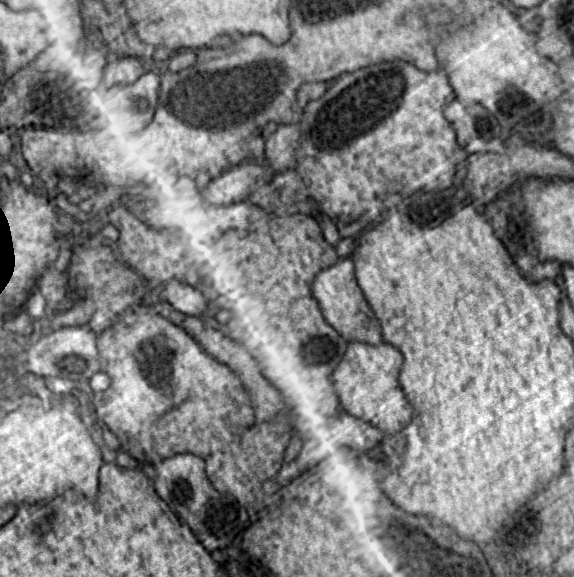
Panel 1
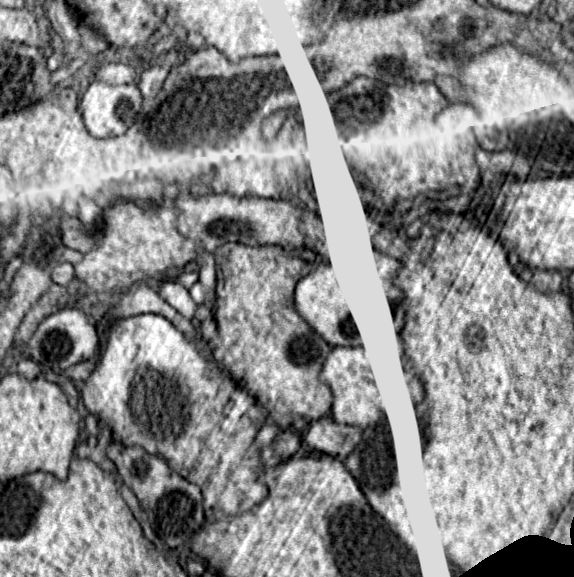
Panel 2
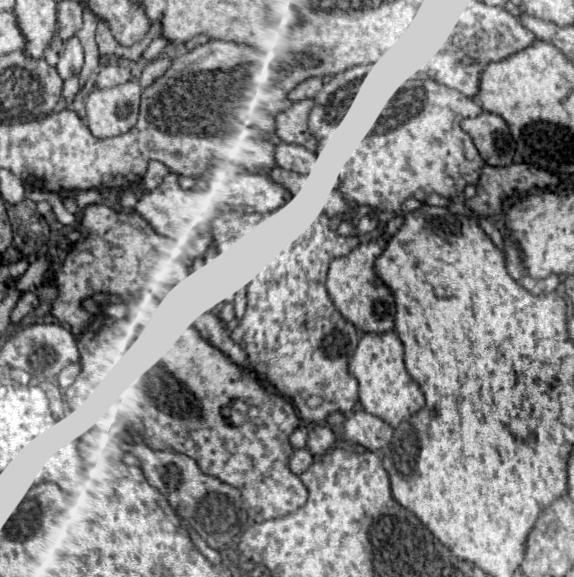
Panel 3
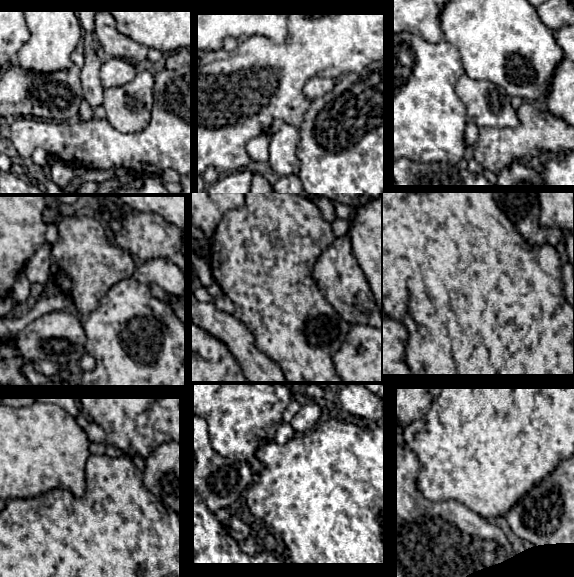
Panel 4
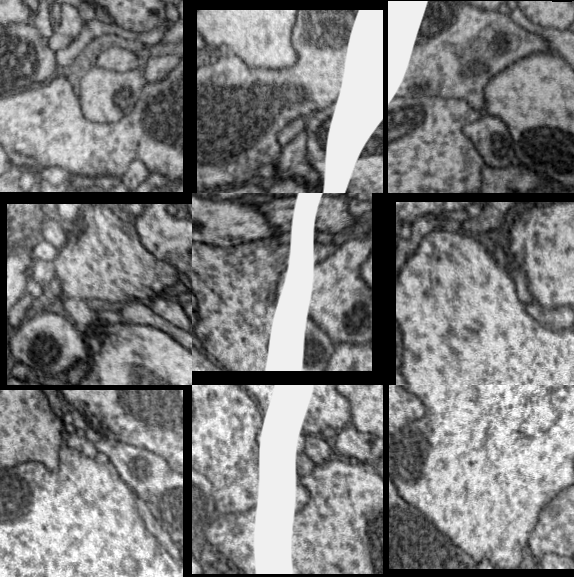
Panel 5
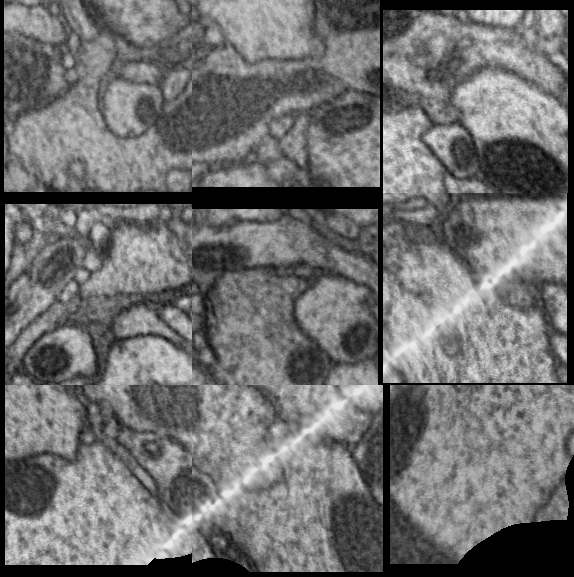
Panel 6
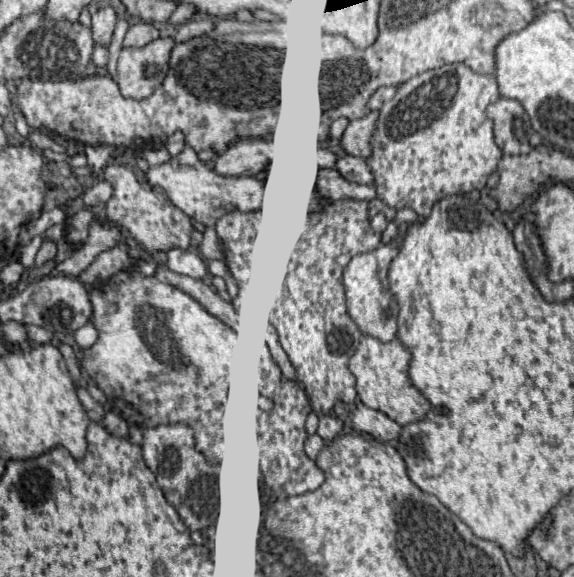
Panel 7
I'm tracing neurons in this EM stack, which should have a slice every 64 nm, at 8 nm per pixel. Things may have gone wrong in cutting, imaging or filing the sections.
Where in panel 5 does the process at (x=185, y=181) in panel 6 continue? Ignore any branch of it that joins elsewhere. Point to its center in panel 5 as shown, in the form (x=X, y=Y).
(x=136, y=174)

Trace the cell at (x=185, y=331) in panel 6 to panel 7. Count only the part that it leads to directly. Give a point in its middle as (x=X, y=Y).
(x=184, y=262)

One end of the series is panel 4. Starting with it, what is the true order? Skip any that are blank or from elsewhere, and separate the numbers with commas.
4, 1, 7, 3, 5, 2, 6

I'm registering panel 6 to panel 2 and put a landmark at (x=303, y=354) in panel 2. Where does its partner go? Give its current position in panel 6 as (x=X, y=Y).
(x=305, y=373)

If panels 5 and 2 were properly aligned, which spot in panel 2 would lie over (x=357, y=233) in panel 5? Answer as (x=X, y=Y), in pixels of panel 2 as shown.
(x=382, y=243)

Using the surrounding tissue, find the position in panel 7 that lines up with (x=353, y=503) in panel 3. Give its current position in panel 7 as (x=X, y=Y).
(x=372, y=483)

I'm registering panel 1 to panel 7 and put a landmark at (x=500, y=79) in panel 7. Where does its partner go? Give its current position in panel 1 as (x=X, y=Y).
(x=454, y=80)

